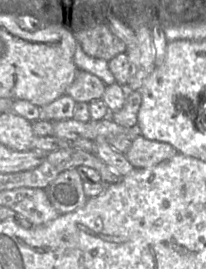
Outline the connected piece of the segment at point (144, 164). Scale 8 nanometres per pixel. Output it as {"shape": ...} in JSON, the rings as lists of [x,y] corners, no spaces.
{"shape":[[[140,134],[131,139],[131,146],[124,154],[134,168],[148,168],[169,160],[178,152],[169,143],[149,140]]]}

